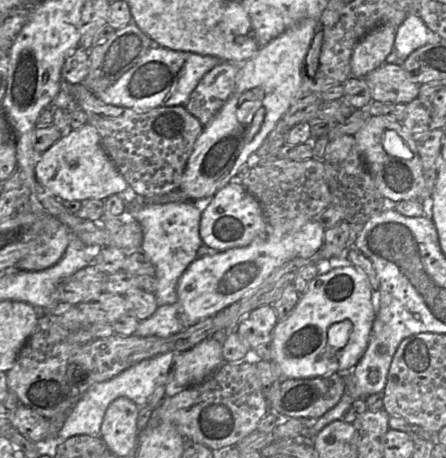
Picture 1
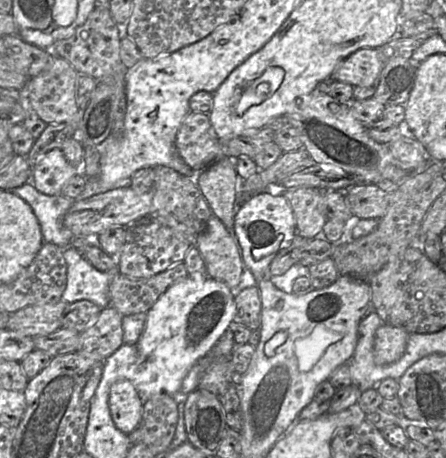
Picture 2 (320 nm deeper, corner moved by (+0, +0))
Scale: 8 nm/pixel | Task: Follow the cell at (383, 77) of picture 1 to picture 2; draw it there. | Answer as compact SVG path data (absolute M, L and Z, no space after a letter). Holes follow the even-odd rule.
M361 48L340 61L331 77L355 86L376 86L386 62L379 49Z

